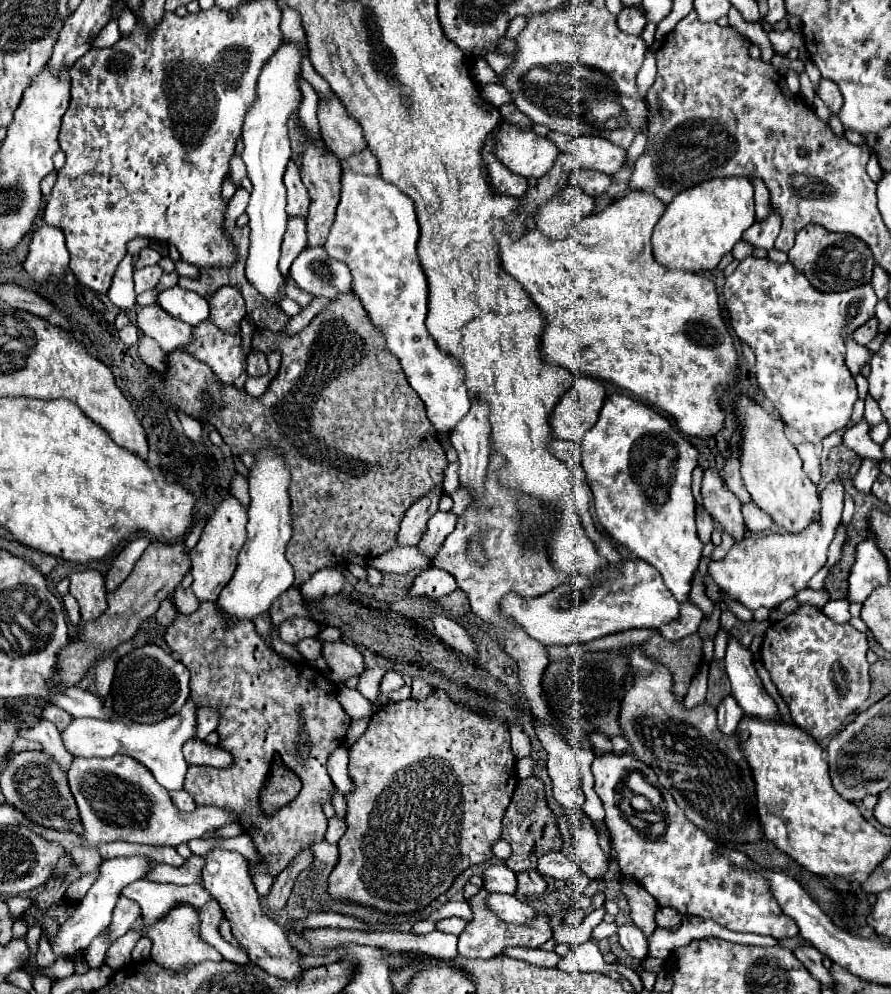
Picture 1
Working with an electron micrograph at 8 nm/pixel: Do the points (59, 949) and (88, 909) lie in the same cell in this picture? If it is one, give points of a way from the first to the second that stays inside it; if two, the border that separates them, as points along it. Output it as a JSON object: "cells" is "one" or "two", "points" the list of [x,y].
{"cells":"one","points":[[80,928]]}

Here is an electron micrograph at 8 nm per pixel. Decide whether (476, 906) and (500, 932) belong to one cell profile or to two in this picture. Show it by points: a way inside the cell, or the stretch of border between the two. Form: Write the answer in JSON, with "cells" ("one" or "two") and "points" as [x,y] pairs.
{"cells":"one","points":[[485,923]]}

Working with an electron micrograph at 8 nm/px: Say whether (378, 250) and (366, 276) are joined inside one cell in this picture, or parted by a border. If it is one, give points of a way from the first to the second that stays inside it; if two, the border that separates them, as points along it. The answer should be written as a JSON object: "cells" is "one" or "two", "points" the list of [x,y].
{"cells":"one","points":[[374,263]]}

